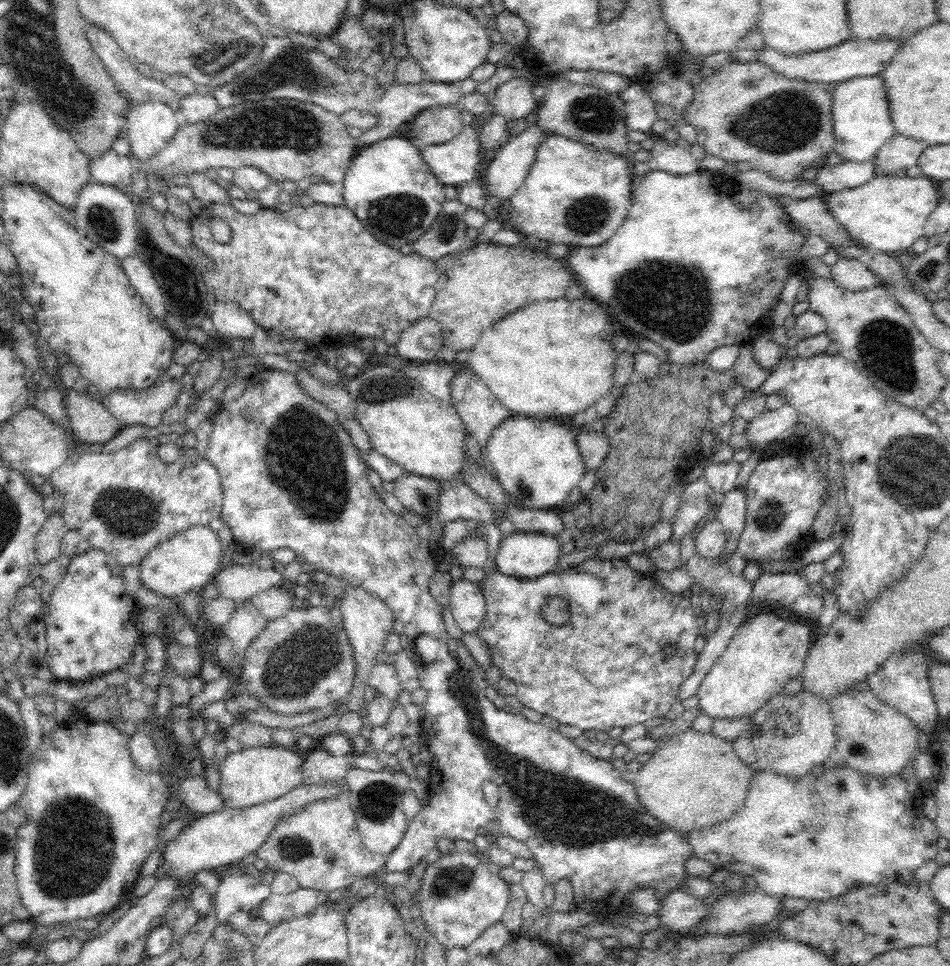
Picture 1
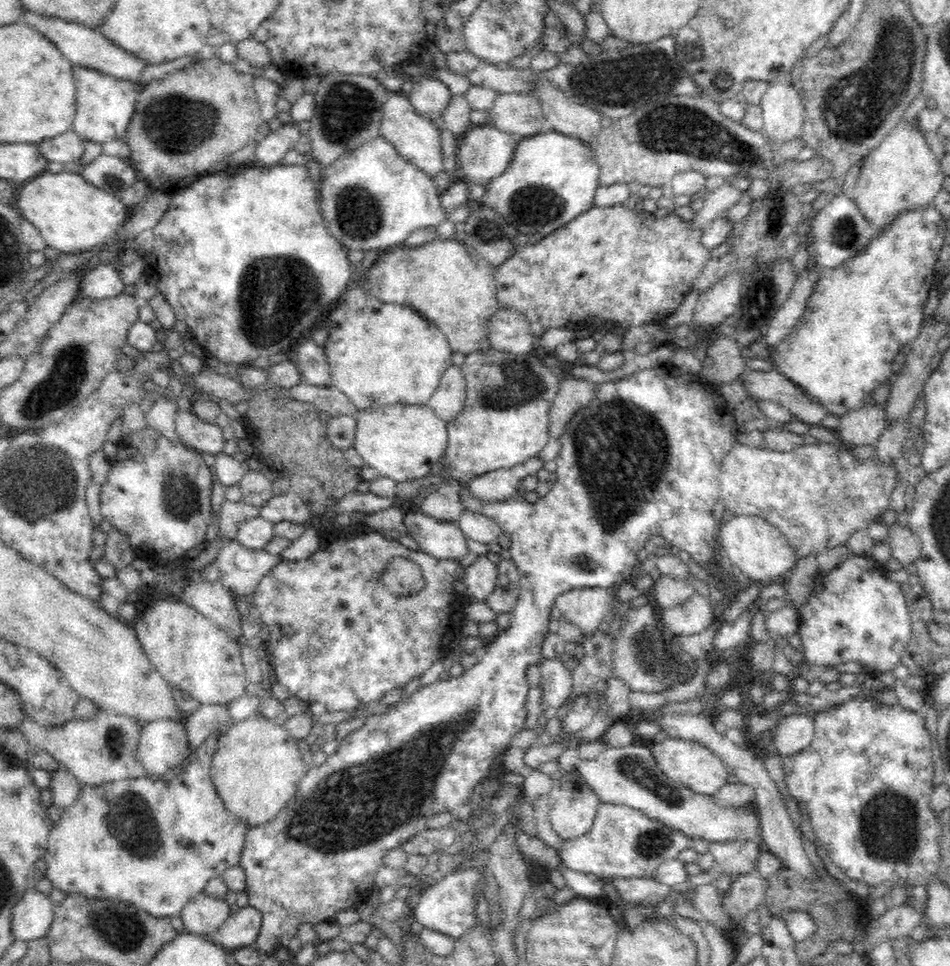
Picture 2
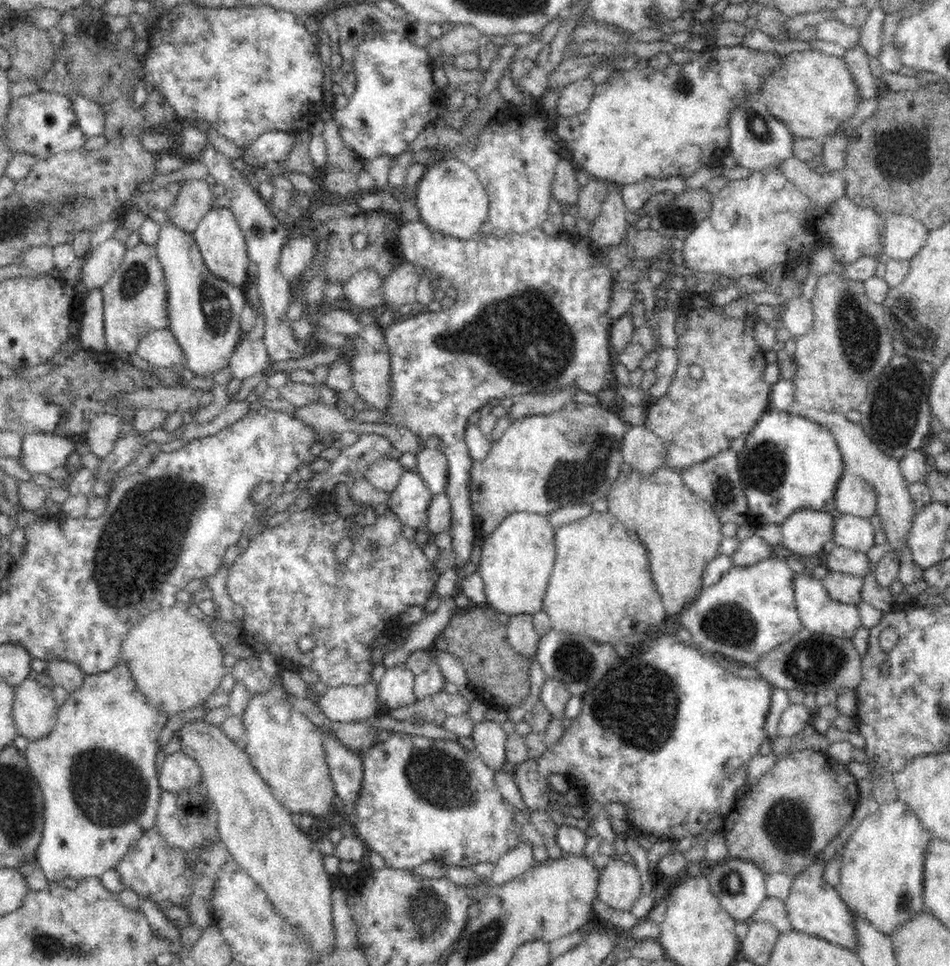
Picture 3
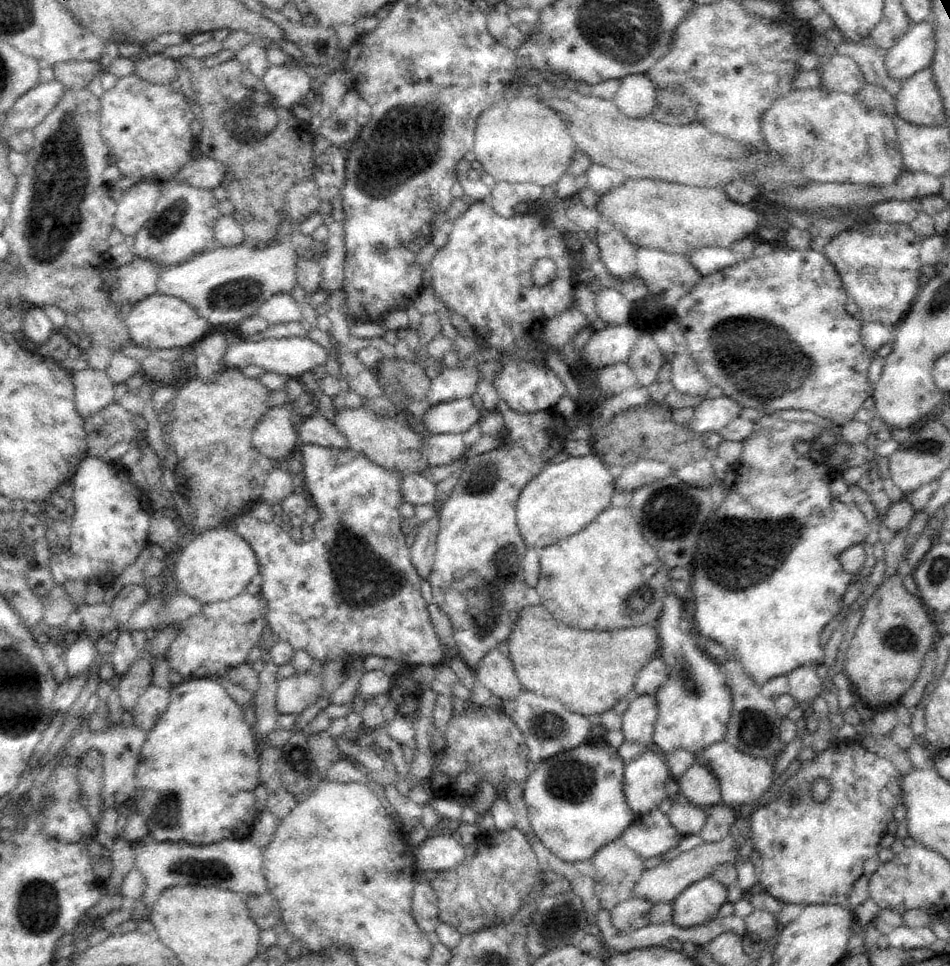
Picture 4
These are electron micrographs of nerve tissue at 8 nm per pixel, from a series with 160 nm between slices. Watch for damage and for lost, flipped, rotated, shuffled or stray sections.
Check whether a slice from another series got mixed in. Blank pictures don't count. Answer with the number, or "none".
none

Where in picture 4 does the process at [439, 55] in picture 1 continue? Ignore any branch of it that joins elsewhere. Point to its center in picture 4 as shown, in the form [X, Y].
[701, 901]

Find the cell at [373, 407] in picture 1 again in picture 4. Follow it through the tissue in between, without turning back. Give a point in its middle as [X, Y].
[478, 577]

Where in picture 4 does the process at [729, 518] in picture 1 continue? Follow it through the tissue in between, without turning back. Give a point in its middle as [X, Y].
[617, 253]

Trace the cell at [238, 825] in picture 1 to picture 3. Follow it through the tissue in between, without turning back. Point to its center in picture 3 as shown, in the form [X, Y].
[204, 315]

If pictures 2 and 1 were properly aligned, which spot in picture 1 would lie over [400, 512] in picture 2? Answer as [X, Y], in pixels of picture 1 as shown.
[553, 534]

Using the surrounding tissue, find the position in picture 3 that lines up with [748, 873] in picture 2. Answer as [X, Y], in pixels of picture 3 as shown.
[125, 167]

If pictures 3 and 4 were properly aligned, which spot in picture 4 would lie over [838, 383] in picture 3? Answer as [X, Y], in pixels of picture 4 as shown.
[511, 877]

